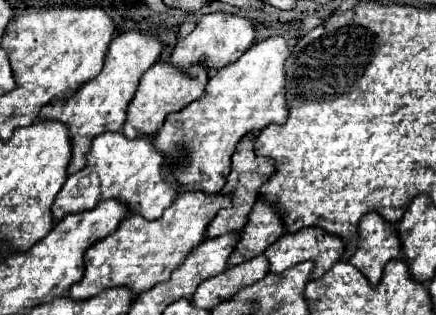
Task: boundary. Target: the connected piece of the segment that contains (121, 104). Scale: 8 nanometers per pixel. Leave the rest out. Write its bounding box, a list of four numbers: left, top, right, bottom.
[39,32,161,174]

